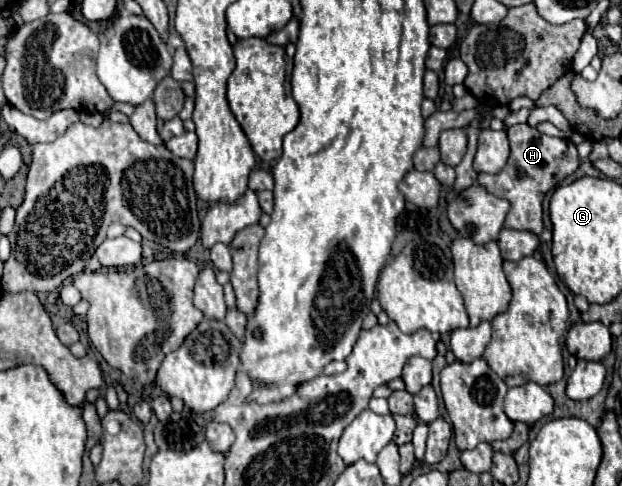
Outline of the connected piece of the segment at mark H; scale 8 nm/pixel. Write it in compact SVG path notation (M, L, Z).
M517 124L507 128L507 136L511 142L511 156L505 168L497 174L479 174L479 182L487 188L487 192L503 196L511 202L511 210L505 220L507 228L541 234L543 230L541 202L551 188L555 188L563 178L567 178L579 168L577 148L571 140L541 134L529 124Z

